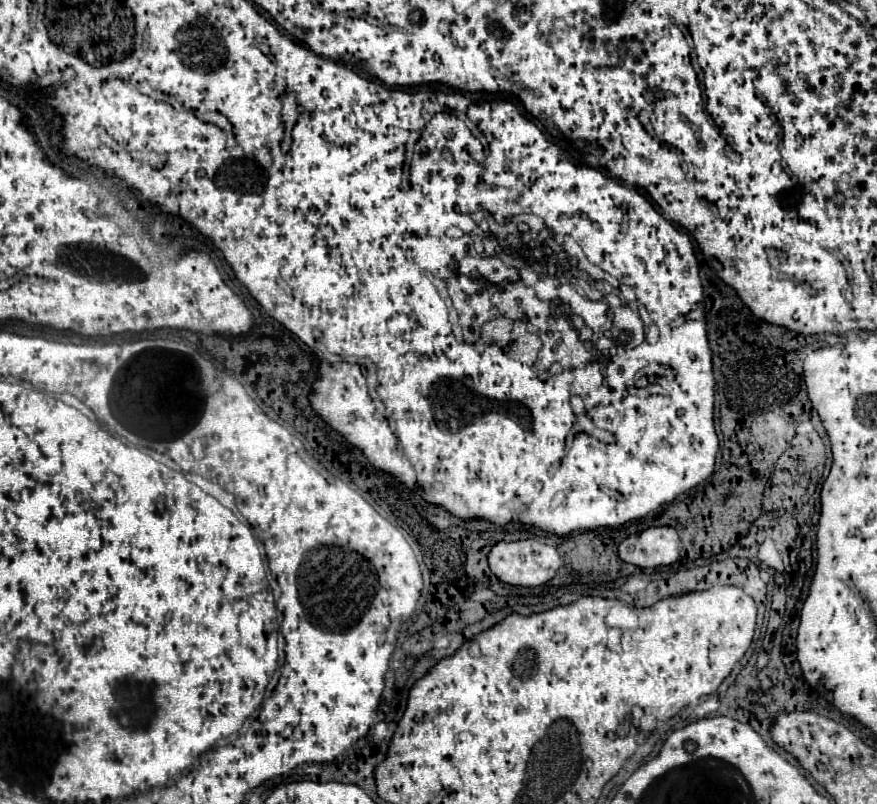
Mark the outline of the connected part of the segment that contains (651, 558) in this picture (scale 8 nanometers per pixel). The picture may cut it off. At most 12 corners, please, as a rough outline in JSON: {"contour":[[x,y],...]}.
{"contour":[[673,527],[645,529],[619,545],[637,567],[671,565],[679,557]]}

